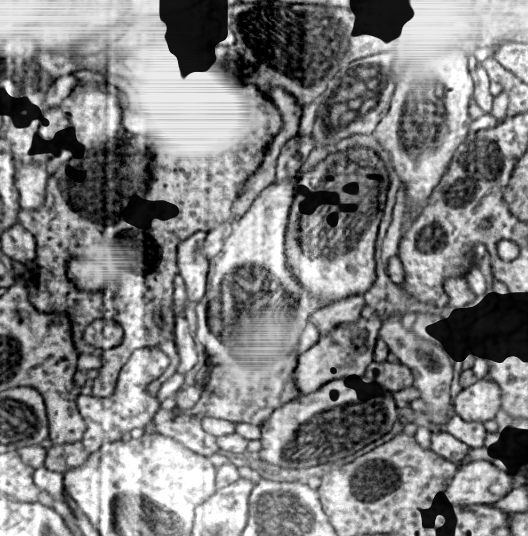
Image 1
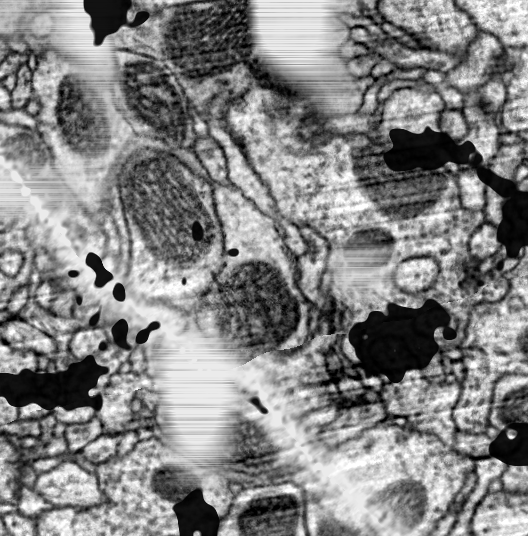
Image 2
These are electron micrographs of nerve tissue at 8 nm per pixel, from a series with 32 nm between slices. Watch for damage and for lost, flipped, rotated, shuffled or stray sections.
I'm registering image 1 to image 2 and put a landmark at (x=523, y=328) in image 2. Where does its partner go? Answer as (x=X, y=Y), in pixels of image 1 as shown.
(x=14, y=340)

